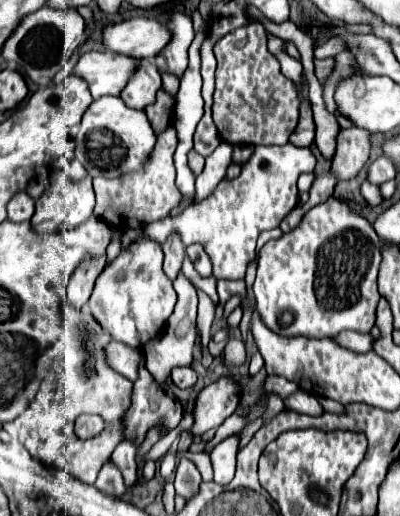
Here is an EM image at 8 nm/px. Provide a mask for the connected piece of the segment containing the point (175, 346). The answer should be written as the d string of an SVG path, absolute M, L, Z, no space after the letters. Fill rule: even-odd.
M183 273L177 275L177 279L173 281L173 287L175 287L175 293L179 295L175 311L173 311L171 319L167 321L163 333L159 333L155 339L151 339L145 345L145 367L161 383L169 377L173 367L191 365L195 337L197 337L197 289L187 281L187 277Z

